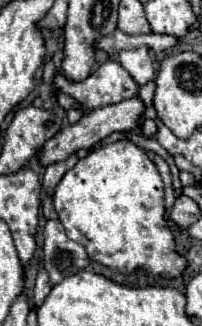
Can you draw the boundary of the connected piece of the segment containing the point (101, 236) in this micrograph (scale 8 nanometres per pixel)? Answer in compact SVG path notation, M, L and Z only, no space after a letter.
M128 140L112 142L108 146L102 146L88 154L86 158L78 160L78 164L64 174L60 184L54 192L54 208L58 212L60 222L66 228L66 236L80 246L84 246L86 254L108 266L116 268L118 272L130 274L138 268L154 274L154 276L180 276L186 262L174 248L174 236L172 230L166 224L164 218L164 186L162 178L150 160L150 156L138 148L136 144Z

